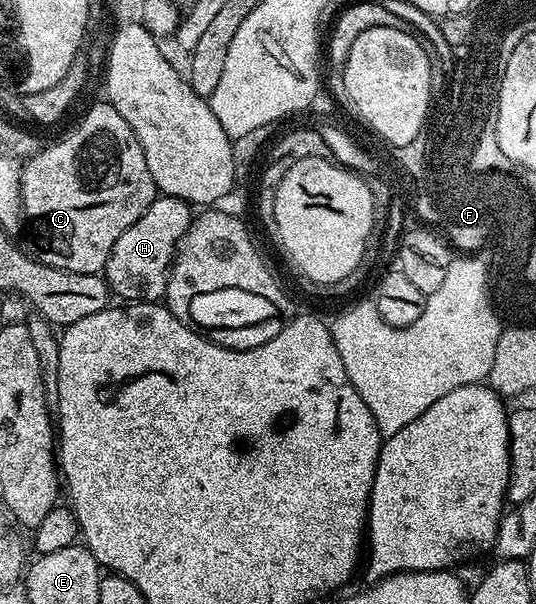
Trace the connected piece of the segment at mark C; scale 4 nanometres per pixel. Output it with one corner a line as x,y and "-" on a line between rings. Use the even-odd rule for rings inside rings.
107,100
90,107
65,138
58,139
53,146
45,145
22,167
21,208
23,221
28,222
30,253
42,264
66,272
100,274
118,236
122,236
122,232
126,232
126,228
130,228
130,224
134,224
134,220
138,220
138,216
142,216
158,197
150,168
146,168
142,144
138,144
130,124
122,120
120,113

